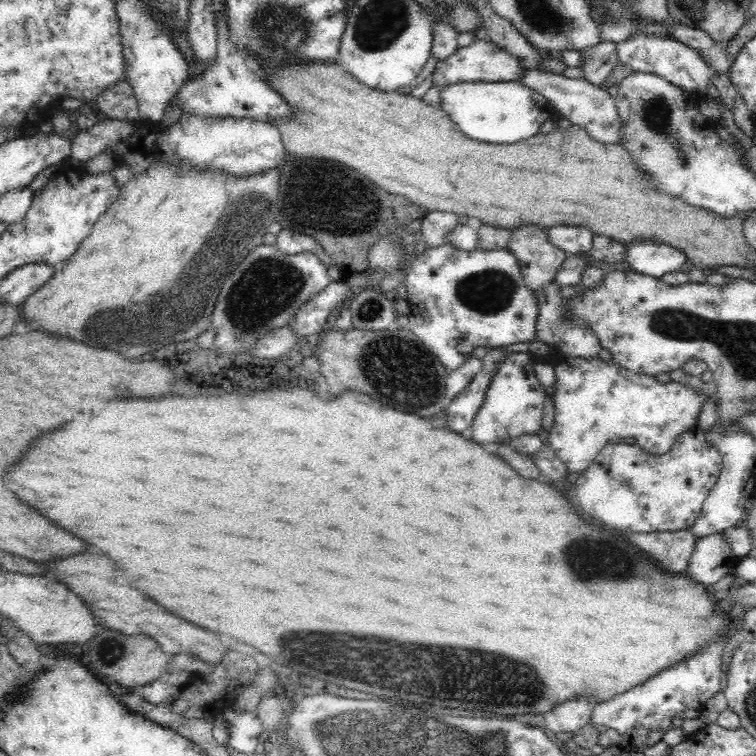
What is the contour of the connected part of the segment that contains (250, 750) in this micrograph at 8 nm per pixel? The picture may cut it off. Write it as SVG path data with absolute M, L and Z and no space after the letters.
M230 708L224 709L217 716L224 717L228 721L230 739L229 748L237 750L242 754L256 754L256 746L260 740L260 732L262 732L263 724L253 714L237 714Z

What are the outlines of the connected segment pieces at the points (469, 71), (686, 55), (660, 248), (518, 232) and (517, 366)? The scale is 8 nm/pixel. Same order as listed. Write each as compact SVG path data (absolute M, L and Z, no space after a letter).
M477 40L466 47L458 47L454 54L446 60L437 60L432 77L432 86L444 90L444 87L463 82L508 82L516 80L516 76L522 72L522 66L516 56L508 51L498 48L490 40Z
M638 33L630 34L622 42L614 42L614 46L616 47L616 55L618 55L617 62L630 66L633 72L657 74L686 92L701 96L707 94L712 75L708 63L697 50L682 44L680 41L656 34Z
M634 242L625 252L626 269L661 279L664 274L680 270L686 262L684 251L664 243Z
M523 225L518 229L511 230L511 232L512 235L506 248L516 257L516 262L527 287L534 291L542 288L548 282L554 281L558 269L570 254L550 242L546 228L537 225Z
M512 352L500 365L496 377L492 379L486 398L480 410L476 413L472 429L472 440L475 443L502 442L506 438L515 439L524 434L534 434L542 426L542 410L547 390L535 376L534 355L524 352Z

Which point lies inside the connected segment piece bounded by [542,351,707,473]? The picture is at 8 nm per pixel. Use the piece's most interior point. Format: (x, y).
(596, 402)

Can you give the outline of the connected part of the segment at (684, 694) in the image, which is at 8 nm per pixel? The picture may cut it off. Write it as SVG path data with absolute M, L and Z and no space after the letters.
M718 642L714 646L708 646L679 665L659 672L644 684L611 698L610 702L595 704L588 725L606 726L616 730L621 738L613 745L617 752L644 752L646 748L653 746L647 743L651 732L660 731L662 736L658 742L662 741L664 734L672 728L671 724L675 718L689 709L702 712L708 700L720 692L719 684L723 673L720 669L720 656L726 643Z

